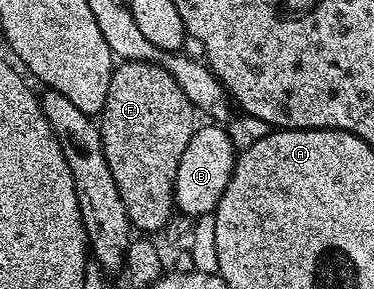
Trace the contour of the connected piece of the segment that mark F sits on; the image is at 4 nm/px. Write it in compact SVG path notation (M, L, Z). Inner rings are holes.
M130 60L118 63L114 67L111 86L107 86L105 105L99 114L101 141L103 154L107 154L107 166L111 166L115 186L119 186L119 198L123 198L129 223L136 231L137 228L141 231L138 233L160 233L167 218L173 216L173 183L179 158L183 158L183 150L187 150L187 142L191 142L195 131L193 116L195 117L195 109L187 94L183 94L183 90L179 90L175 81L161 68Z

